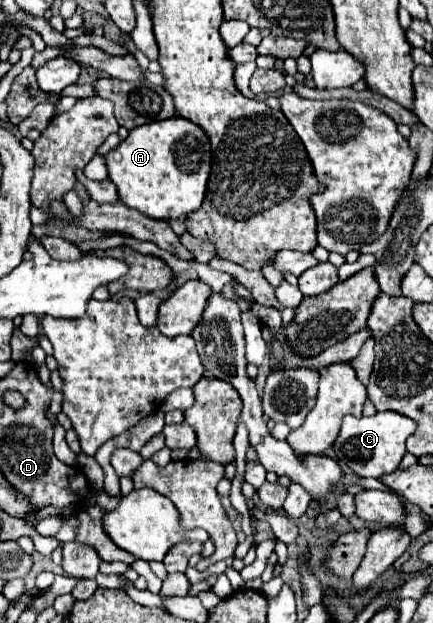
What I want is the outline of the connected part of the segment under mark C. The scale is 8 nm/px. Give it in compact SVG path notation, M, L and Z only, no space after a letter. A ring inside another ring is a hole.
M394 411L376 413L372 417L352 417L346 415L342 421L342 429L338 439L334 441L336 461L348 465L358 477L382 477L398 469L404 453L406 453L406 439L414 433L416 423L408 417L402 417Z

